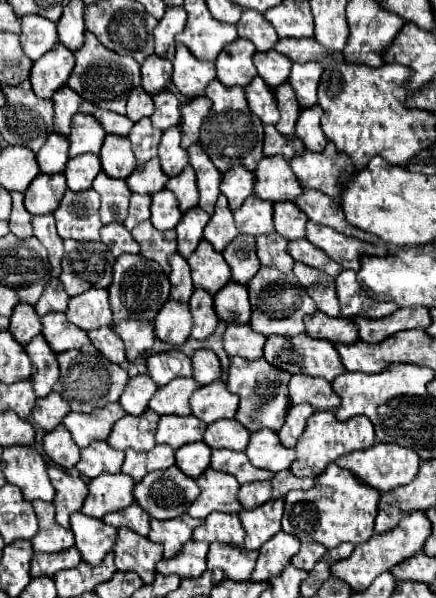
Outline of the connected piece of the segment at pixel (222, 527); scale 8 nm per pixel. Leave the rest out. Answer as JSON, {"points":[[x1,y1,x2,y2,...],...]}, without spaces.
{"points":[[215,512,205,518,205,522,195,528,193,540,197,542,223,542,223,544,233,544,241,546,245,538,245,530,239,522,237,514,223,514]]}

